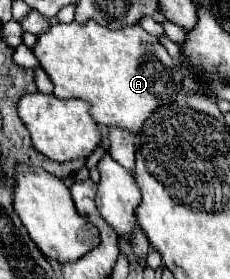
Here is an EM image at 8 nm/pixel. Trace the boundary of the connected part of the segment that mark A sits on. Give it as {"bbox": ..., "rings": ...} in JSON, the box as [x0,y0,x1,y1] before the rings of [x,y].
{"bbox":[31,20,183,132],"rings":[[[77,20],[71,24],[59,22],[39,34],[31,50],[53,82],[53,94],[89,102],[89,114],[99,126],[121,126],[129,132],[141,132],[143,122],[159,104],[175,102],[183,82],[175,60],[139,24],[111,30],[95,20],[85,24]]]}

